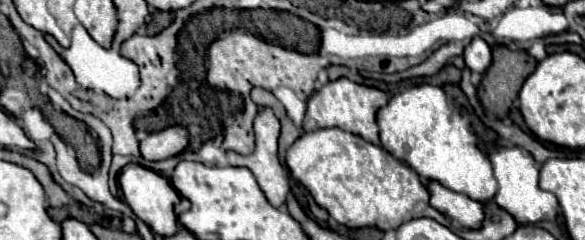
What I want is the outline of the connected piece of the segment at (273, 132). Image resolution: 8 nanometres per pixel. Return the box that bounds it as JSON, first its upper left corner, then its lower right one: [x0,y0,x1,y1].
[226,107,290,209]

